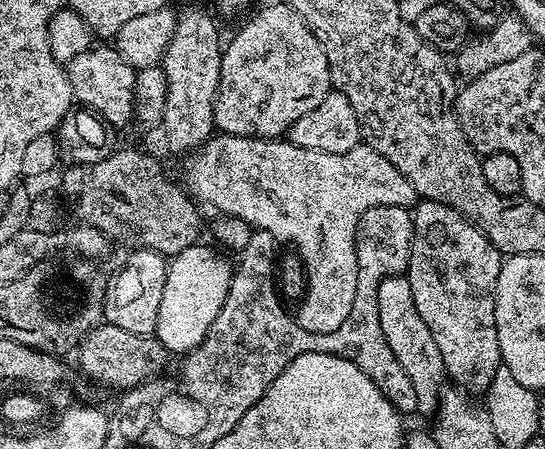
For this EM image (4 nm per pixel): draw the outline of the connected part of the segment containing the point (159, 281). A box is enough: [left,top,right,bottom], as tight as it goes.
[103,247,169,336]

